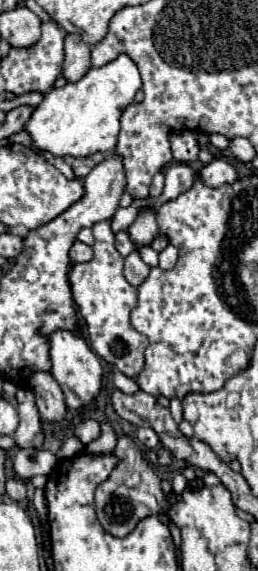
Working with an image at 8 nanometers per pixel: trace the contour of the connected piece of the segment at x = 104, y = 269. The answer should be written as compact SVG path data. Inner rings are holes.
M111 219L93 225L95 245L93 245L93 259L87 263L77 263L69 271L69 283L73 289L73 299L87 321L87 331L93 349L101 355L107 363L115 365L127 377L137 377L143 367L143 353L147 347L145 335L137 333L131 327L129 313L137 305L137 289L127 283L123 277L123 257L115 249L115 235L111 231Z

